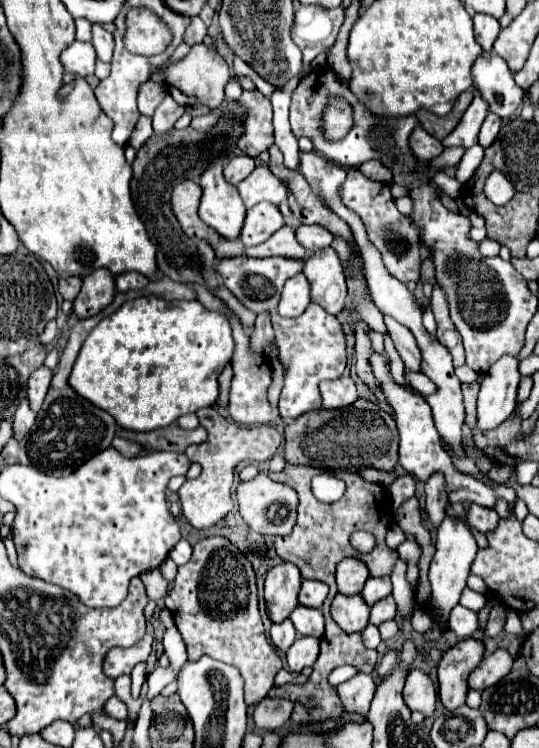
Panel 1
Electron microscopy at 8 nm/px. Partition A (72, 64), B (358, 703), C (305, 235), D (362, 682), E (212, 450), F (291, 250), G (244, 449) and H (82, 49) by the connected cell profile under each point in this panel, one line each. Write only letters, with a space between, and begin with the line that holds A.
A H
B D
C
E G
F

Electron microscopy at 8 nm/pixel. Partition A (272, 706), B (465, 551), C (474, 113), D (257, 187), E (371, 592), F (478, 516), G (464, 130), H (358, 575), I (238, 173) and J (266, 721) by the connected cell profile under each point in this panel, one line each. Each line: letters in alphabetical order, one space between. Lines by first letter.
A J
B
C G
D
E
F
H
I

